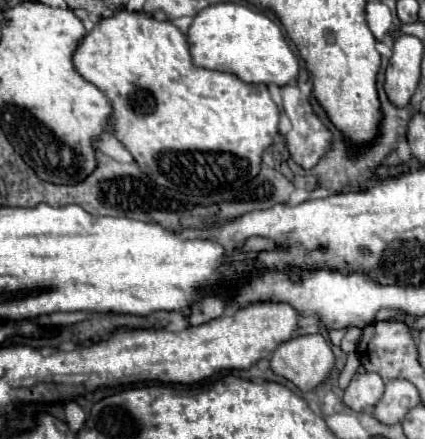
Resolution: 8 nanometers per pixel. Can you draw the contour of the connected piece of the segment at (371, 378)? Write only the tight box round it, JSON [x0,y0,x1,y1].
[343,372,385,412]

